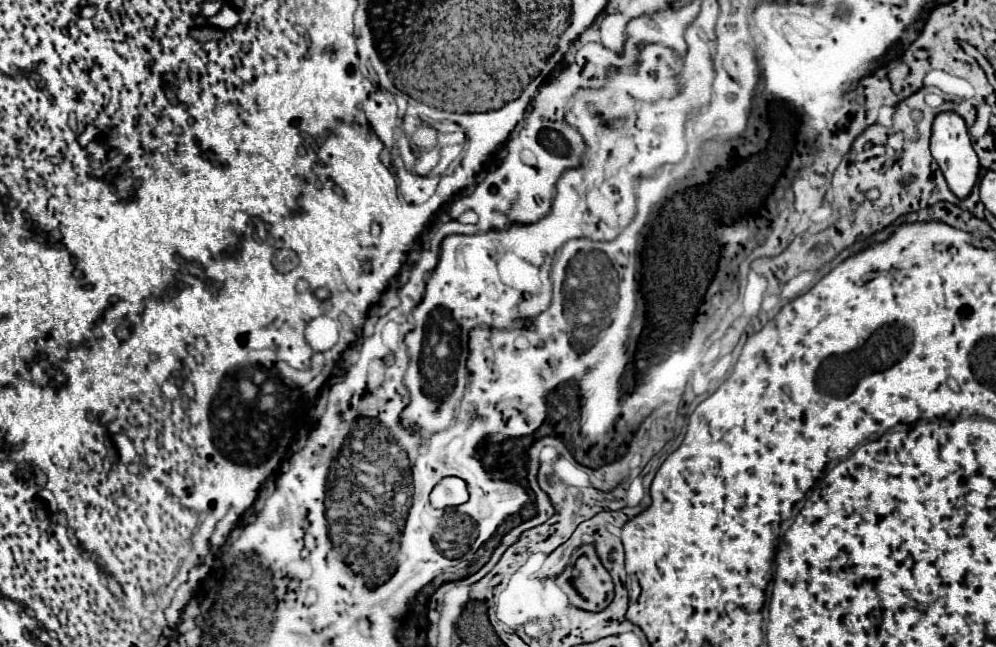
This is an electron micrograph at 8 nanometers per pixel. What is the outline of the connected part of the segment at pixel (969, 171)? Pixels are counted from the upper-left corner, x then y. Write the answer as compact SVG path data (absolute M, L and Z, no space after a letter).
M943 112L935 118L933 122L933 134L931 134L931 154L933 158L937 160L943 176L945 176L945 182L949 186L949 190L959 198L959 200L965 200L975 182L979 180L979 158L969 142L969 132L967 132L967 126L963 122L963 118L955 112Z

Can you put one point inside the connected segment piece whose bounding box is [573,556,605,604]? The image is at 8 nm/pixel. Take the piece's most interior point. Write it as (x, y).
(590, 586)

